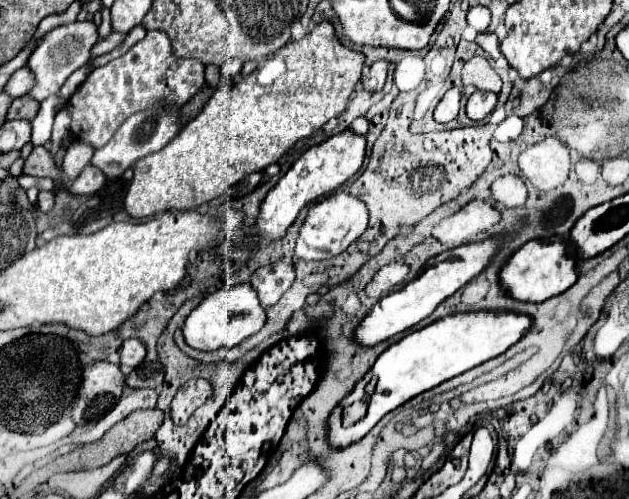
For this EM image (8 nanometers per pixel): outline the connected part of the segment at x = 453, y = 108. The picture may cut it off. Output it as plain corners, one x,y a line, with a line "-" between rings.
450,88
444,98
438,102
436,110
434,110
434,120
440,124
448,124
458,116
460,110
460,98
462,98
462,90
458,88

